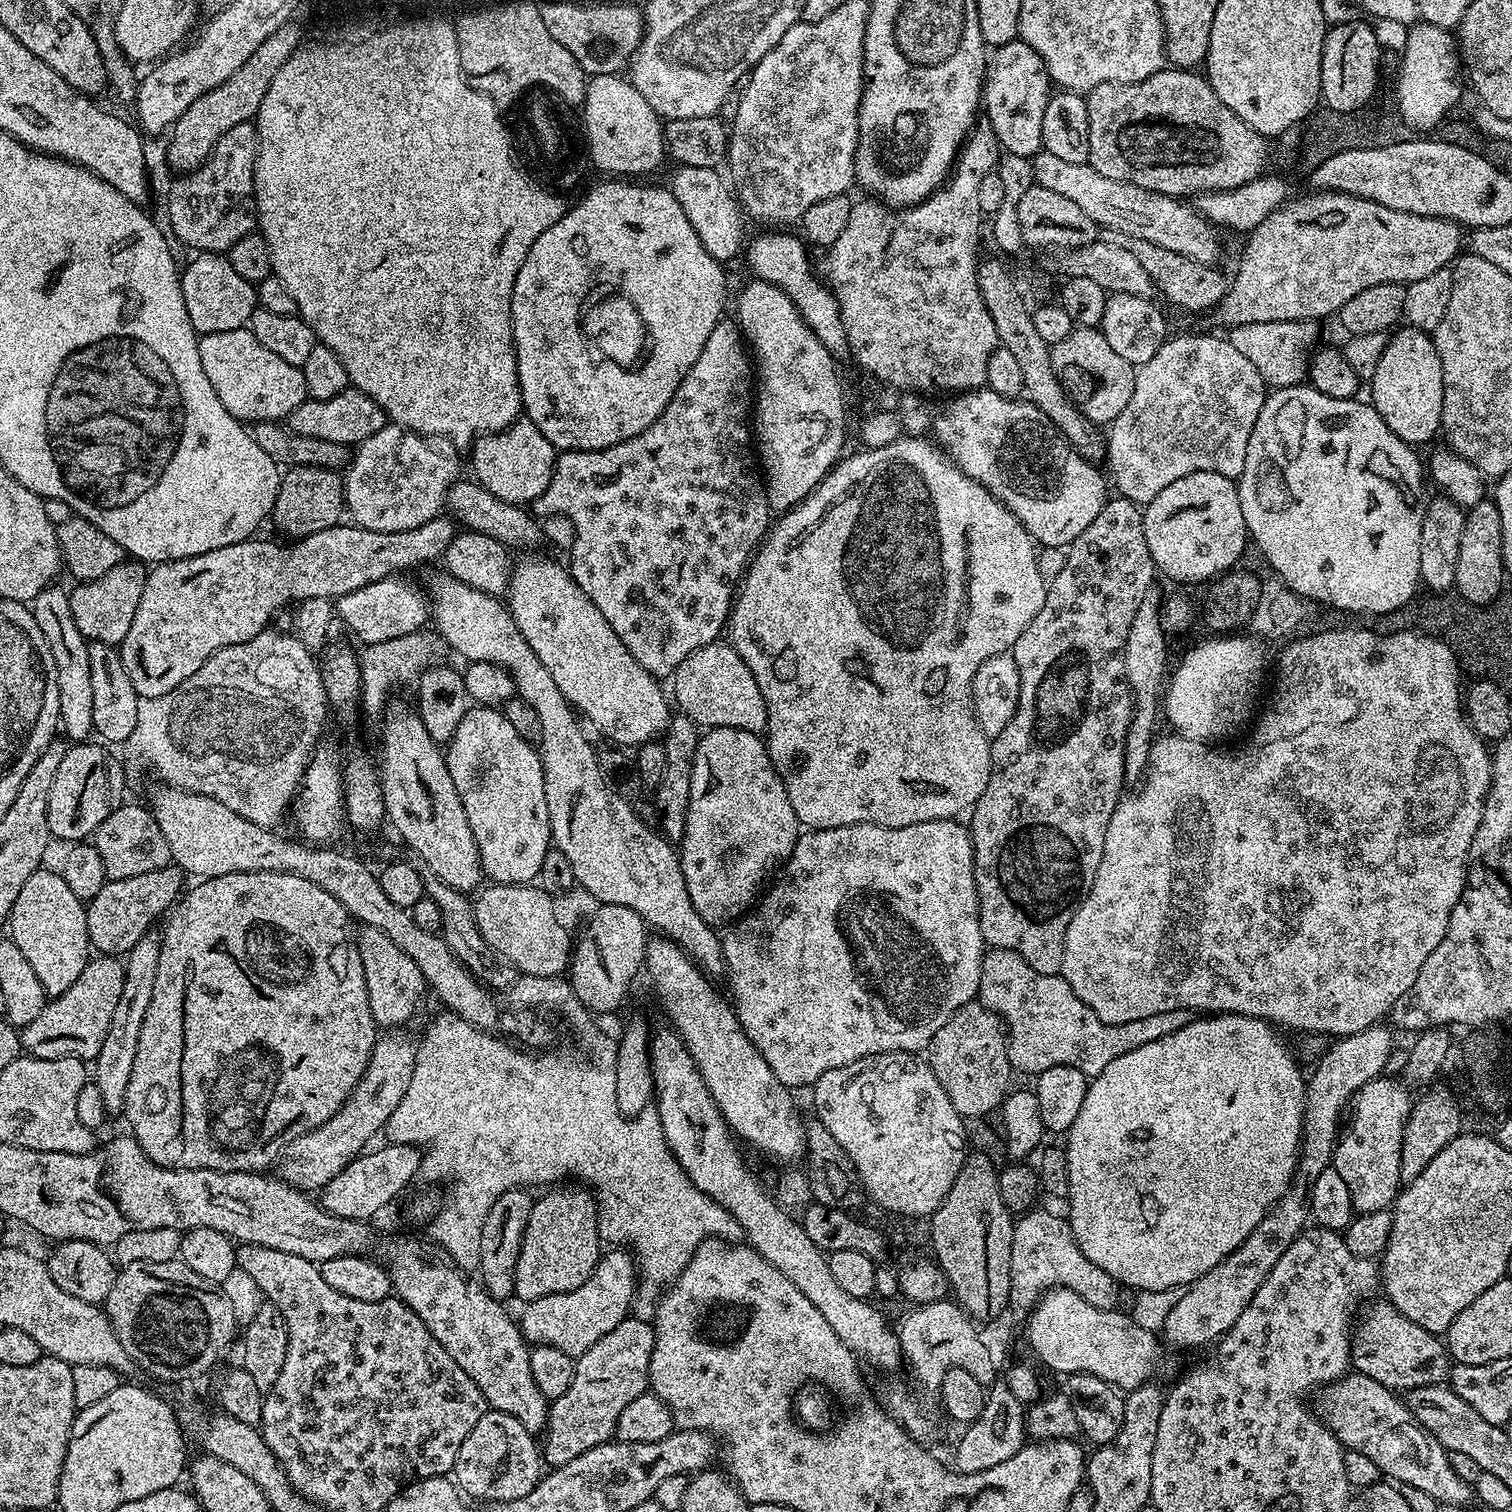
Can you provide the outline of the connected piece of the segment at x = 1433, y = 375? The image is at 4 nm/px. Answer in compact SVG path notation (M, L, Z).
M1411 326L1403 327L1397 327L1389 335L1388 345L1382 350L1382 358L1378 358L1378 366L1370 377L1370 403L1378 410L1382 422L1386 422L1386 426L1390 426L1398 438L1407 444L1421 446L1441 431L1444 393L1442 362L1438 358L1436 341L1429 333L1420 332Z

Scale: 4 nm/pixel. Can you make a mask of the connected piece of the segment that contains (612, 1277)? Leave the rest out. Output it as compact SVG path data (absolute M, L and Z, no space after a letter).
M608 1250L601 1255L596 1264L596 1270L582 1286L578 1286L569 1292L562 1294L546 1294L546 1298L529 1300L523 1305L524 1313L518 1316L518 1323L521 1332L524 1333L525 1340L533 1345L549 1344L558 1346L567 1356L579 1358L598 1342L598 1338L603 1338L605 1334L610 1334L618 1322L629 1319L632 1299L636 1296L636 1285L638 1283L638 1269L633 1253L628 1250Z

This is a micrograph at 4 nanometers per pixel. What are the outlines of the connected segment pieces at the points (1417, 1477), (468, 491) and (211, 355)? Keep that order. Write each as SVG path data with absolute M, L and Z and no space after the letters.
M1345 1374L1325 1384L1315 1397L1314 1411L1349 1452L1370 1458L1389 1481L1409 1484L1436 1500L1437 1505L1464 1504L1474 1496L1473 1485L1454 1474L1449 1453L1410 1414L1407 1403L1374 1378Z
M457 479L456 483L450 486L446 501L447 511L459 525L469 532L486 534L509 550L517 548L520 554L539 549L536 547L545 543L541 521L535 515L529 514L521 505L507 504L494 498L494 494L490 494L490 490L486 490L482 485L476 483L475 479L464 479Z
M247 327L226 330L222 334L206 334L200 336L199 341L198 358L202 358L202 370L206 370L206 378L210 381L210 386L214 386L214 394L218 394L222 406L226 406L226 410L230 410L236 420L280 422L309 399L303 368L290 366L290 362L278 358L278 354L266 350L266 346L262 346L262 342L258 342L258 338L254 338L254 334L249 332Z

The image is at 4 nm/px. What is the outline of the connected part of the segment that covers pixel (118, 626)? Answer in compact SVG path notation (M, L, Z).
M126 558L114 570L106 570L102 578L86 580L75 585L76 589L68 592L70 598L70 614L74 614L74 623L83 634L84 639L94 644L110 644L118 646L130 631L130 622L134 622L134 614L138 611L138 602L142 599L142 590L146 590L149 569L141 561Z

